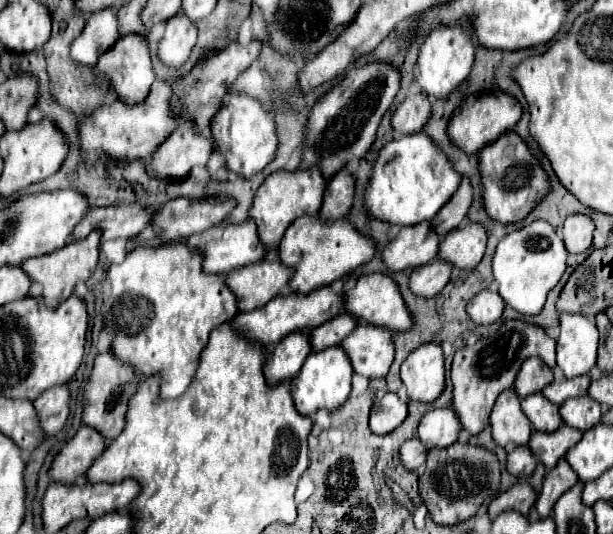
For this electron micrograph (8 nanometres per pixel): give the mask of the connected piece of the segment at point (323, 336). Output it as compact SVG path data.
M338 314L332 320L328 320L326 324L314 328L310 332L310 348L312 352L330 348L330 346L338 346L342 342L342 338L346 338L346 334L350 334L350 330L354 330L356 322L354 318L346 318L346 314Z

